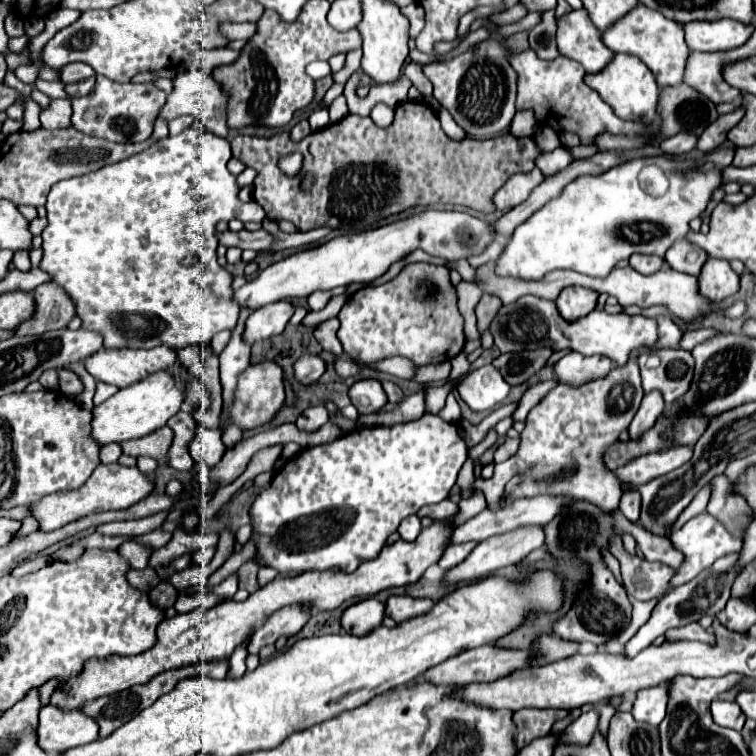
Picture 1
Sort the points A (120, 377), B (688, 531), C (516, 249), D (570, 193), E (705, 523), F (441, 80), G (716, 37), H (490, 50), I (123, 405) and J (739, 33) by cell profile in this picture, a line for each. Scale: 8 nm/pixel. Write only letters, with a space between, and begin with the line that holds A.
A
B E
C D
F H
G J
I

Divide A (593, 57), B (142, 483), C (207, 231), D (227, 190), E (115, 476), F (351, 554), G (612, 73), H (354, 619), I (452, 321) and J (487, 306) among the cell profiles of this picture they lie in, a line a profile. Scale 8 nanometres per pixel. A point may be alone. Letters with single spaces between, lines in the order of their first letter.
A
B E
C D
F
G
H
I
J

